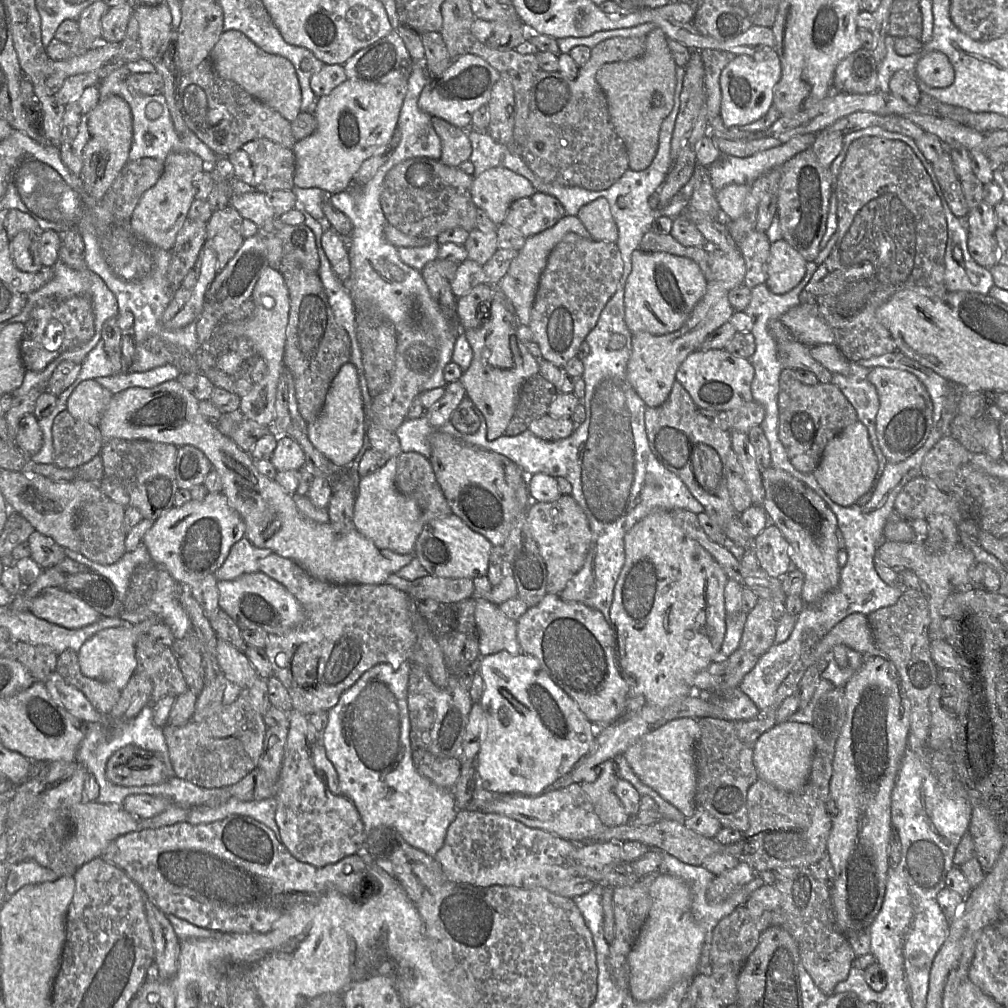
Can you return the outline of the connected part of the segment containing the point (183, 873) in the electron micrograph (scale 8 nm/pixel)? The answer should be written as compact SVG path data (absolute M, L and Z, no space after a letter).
M230 815L223 820L208 824L191 824L188 821L184 821L159 828L142 829L121 835L109 844L109 846L103 851L100 858L122 869L138 884L142 891L166 916L174 915L190 922L193 925L222 933L268 932L288 909L297 904L316 901L325 893L339 892L353 900L364 901L377 890L377 882L373 875L372 857L364 856L363 854L354 854L340 860L339 862L328 864L323 867L316 867L301 862L293 857L283 842L279 840L274 832L266 825L251 817L242 815Z

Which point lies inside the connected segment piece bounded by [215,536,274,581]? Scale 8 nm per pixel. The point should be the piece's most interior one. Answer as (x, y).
(244, 557)

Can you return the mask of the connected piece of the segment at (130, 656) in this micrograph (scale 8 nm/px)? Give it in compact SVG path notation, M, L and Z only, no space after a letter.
M150 619L137 625L124 621L124 626L109 627L94 634L78 652L82 673L88 678L110 683L122 691L133 675L136 674L136 645L138 639L146 636L148 630L156 623L159 623L156 619Z

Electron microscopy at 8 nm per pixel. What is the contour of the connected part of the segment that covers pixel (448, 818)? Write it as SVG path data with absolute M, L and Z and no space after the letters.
M411 662L381 663L367 670L328 711L328 723L322 745L326 757L335 767L343 796L353 802L364 824L366 839L379 827L397 830L416 849L435 856L443 847L447 831L455 820L458 808L451 791L441 788L421 775L412 758L408 711L408 682Z

